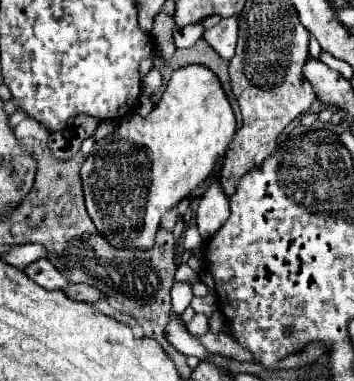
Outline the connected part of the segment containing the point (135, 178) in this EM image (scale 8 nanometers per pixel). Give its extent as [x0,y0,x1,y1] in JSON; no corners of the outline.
[81,65,237,247]

